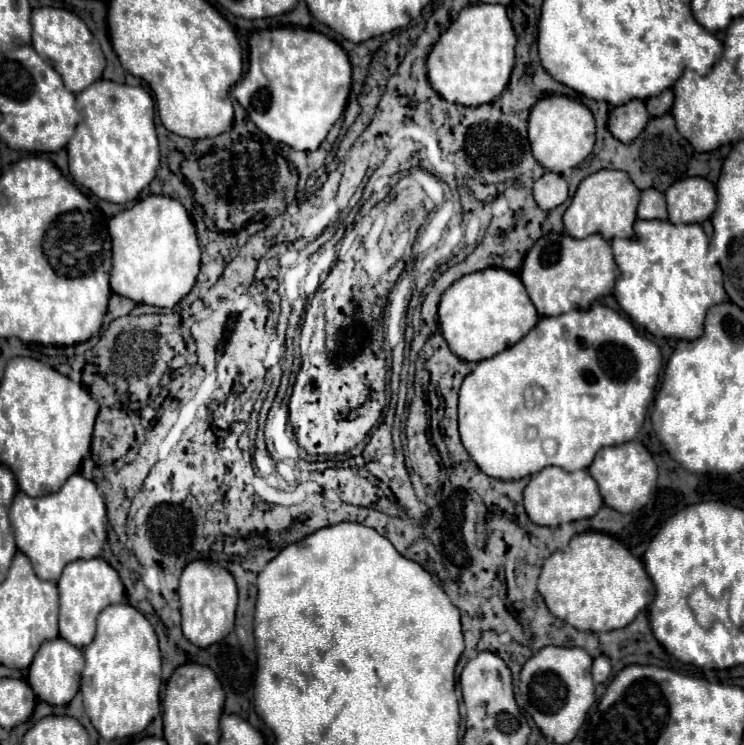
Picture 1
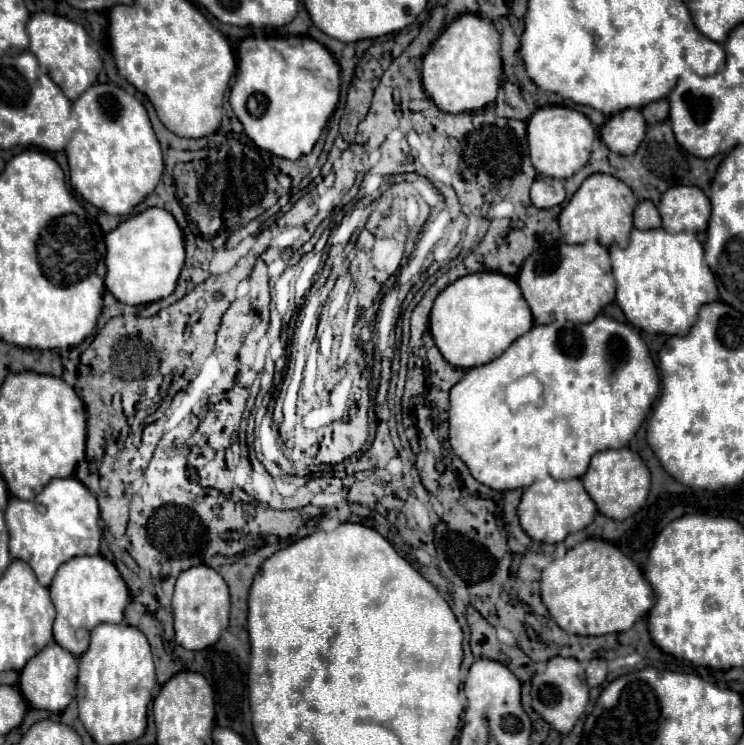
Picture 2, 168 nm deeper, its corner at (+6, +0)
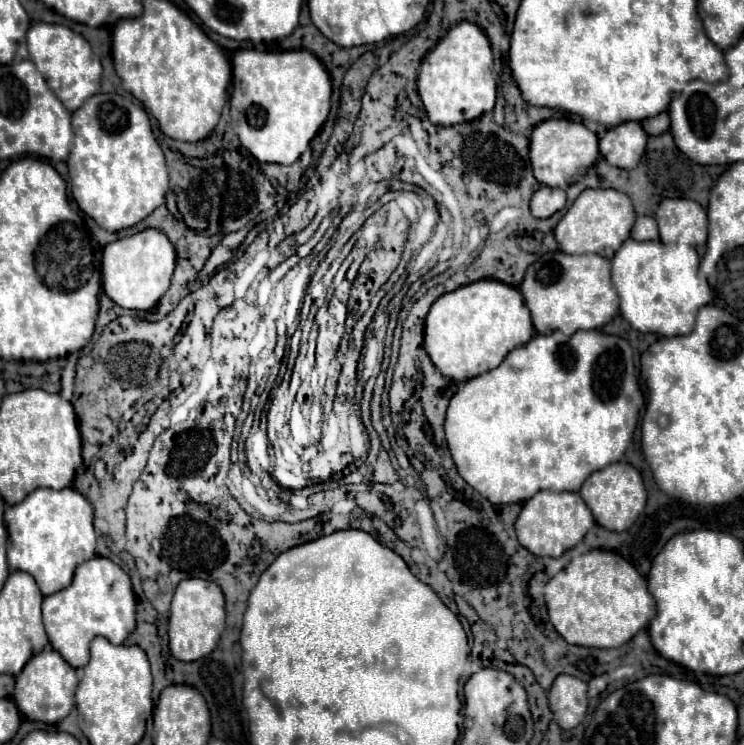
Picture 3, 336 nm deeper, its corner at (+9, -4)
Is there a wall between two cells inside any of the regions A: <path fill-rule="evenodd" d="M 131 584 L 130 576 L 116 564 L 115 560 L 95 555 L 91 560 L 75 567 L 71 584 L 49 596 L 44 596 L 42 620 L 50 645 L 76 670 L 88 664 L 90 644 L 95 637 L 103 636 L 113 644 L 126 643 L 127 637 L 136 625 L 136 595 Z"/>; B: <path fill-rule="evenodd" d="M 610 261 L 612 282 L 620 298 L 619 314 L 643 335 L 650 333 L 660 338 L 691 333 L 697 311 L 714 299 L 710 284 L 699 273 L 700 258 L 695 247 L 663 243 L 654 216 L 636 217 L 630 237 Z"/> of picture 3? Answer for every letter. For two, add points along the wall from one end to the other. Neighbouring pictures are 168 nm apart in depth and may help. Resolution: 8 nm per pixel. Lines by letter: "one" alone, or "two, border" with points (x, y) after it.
A: one
B: two, border (629, 237), (637, 240), (659, 239)

